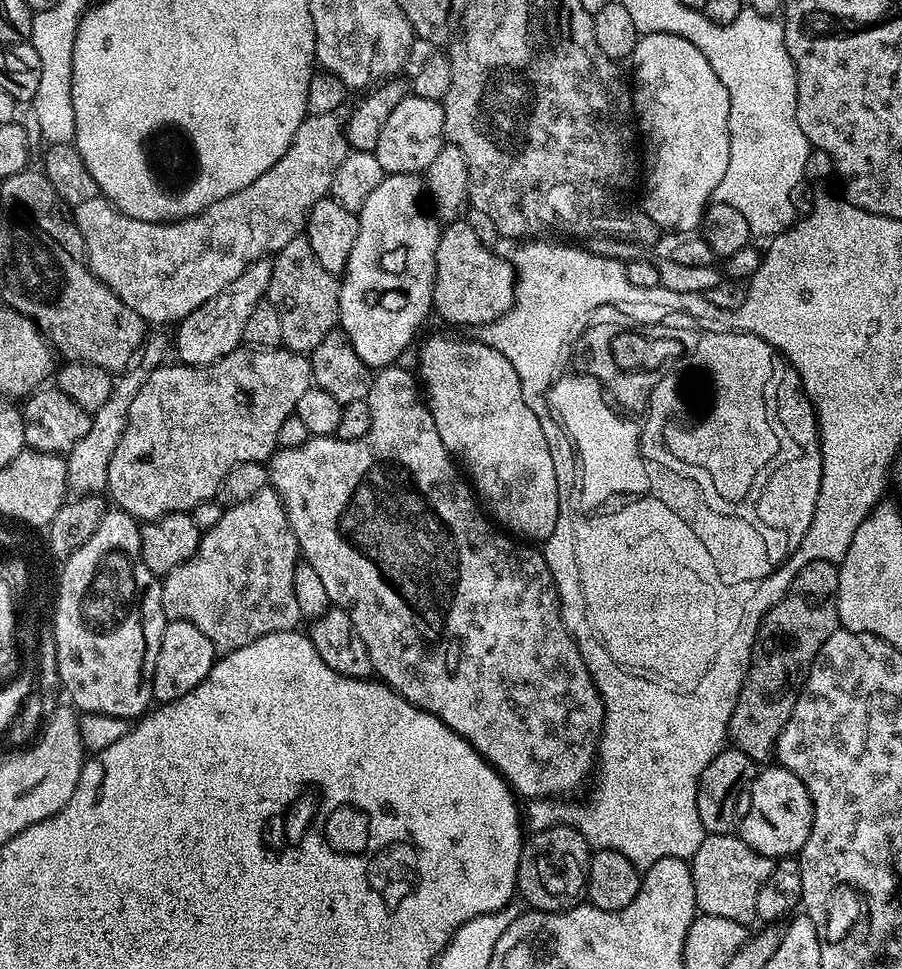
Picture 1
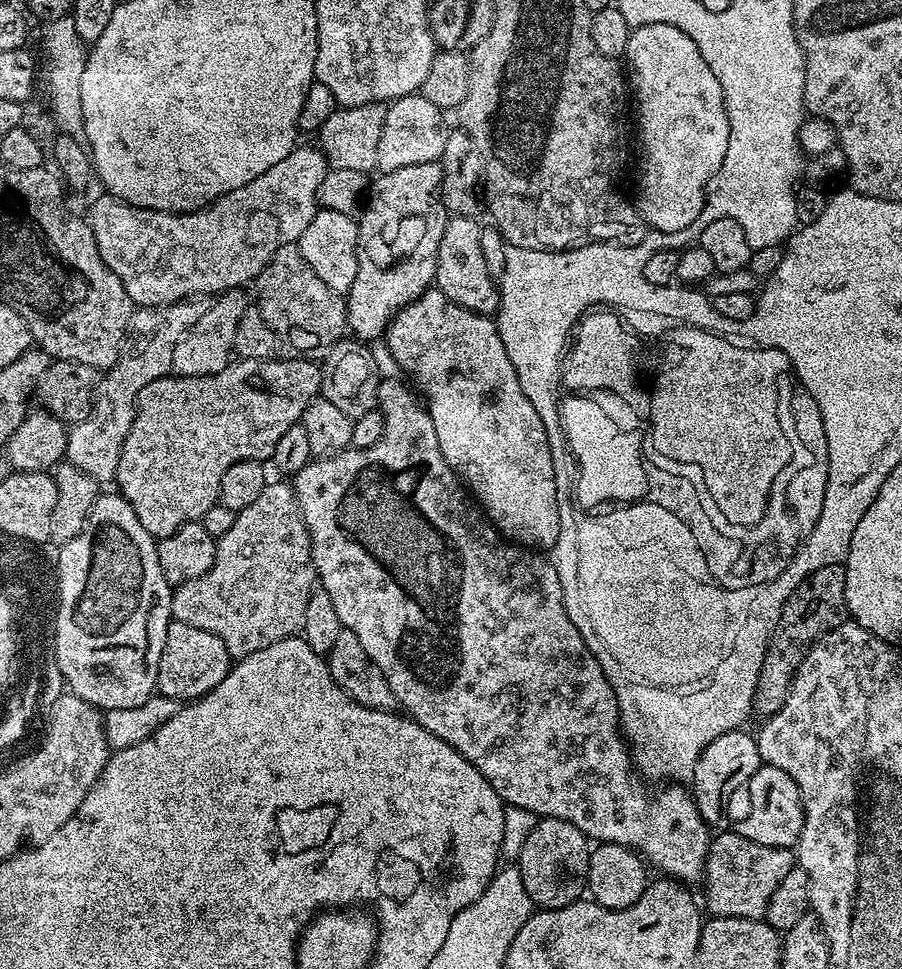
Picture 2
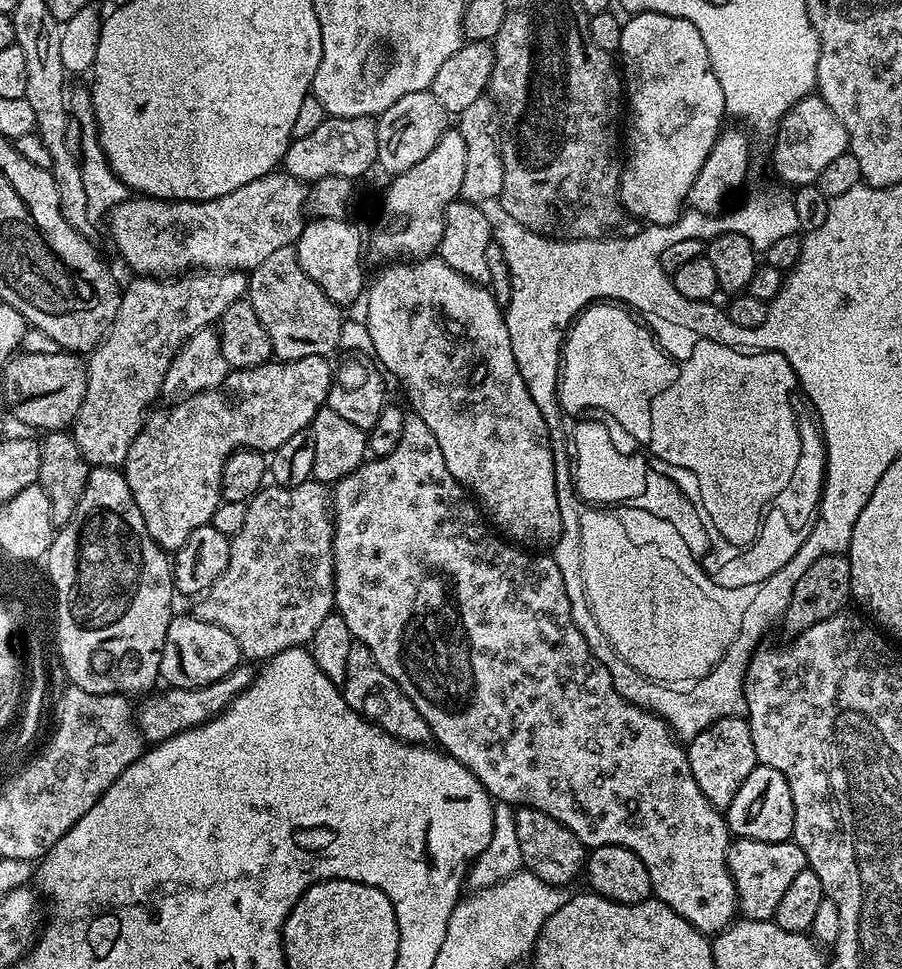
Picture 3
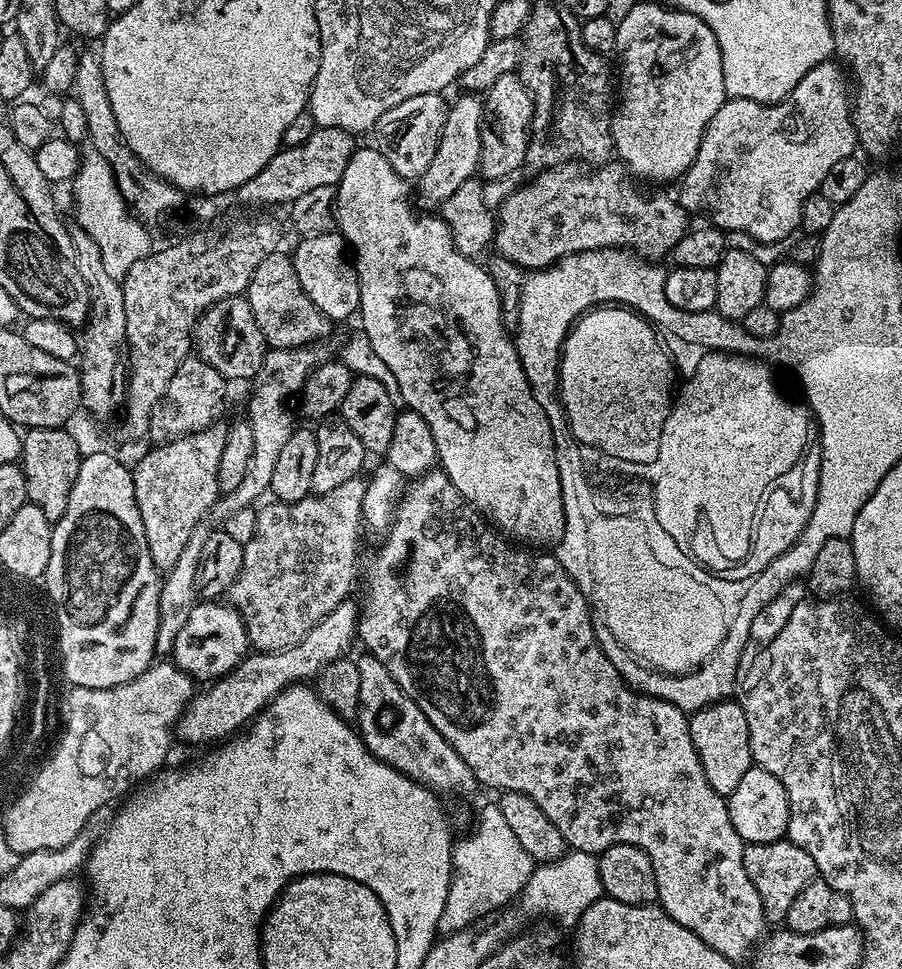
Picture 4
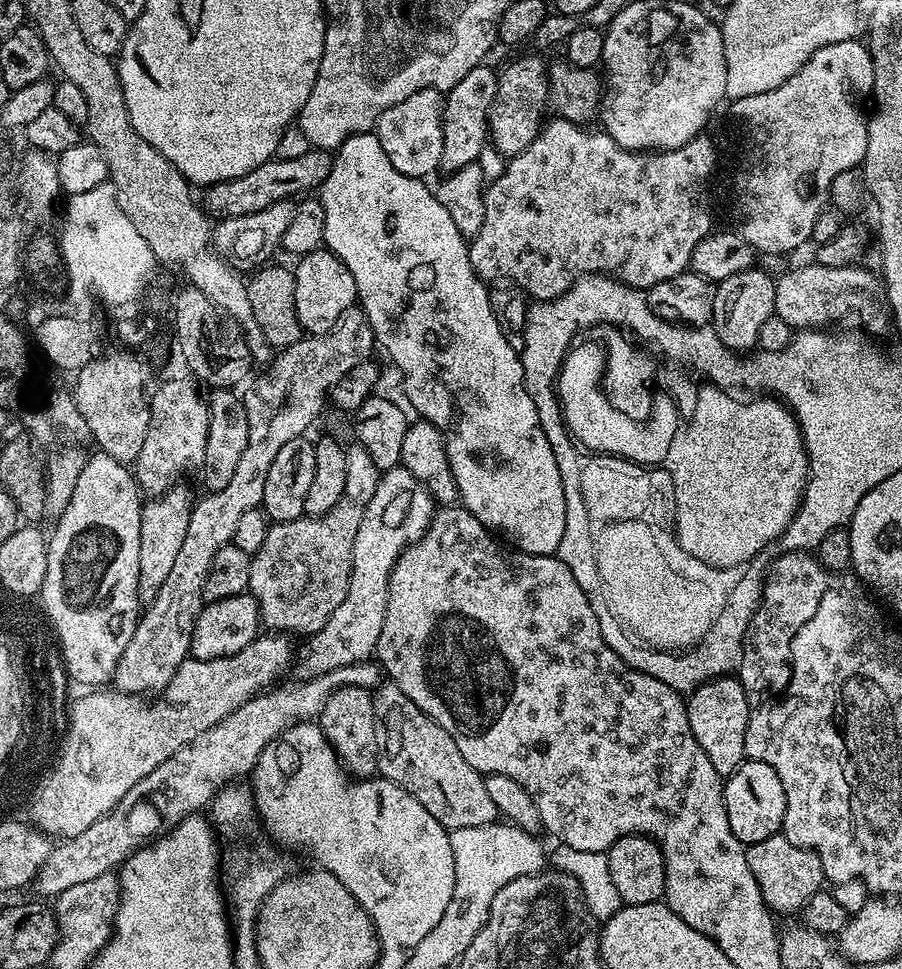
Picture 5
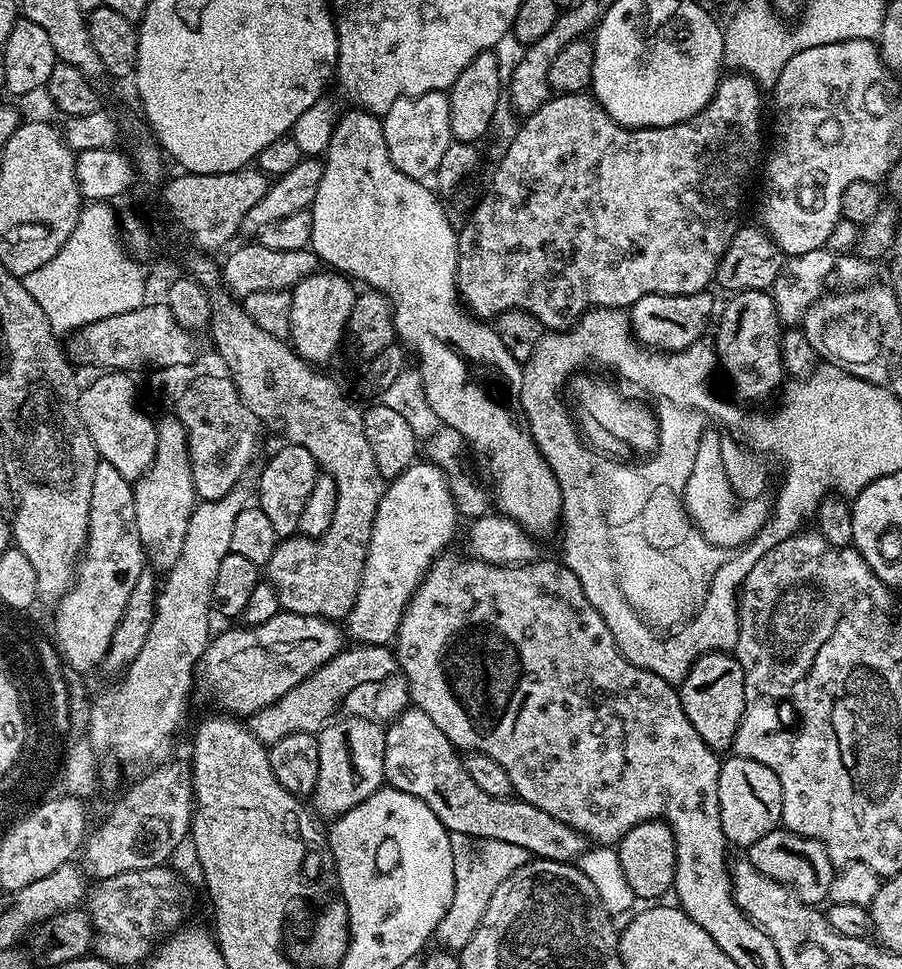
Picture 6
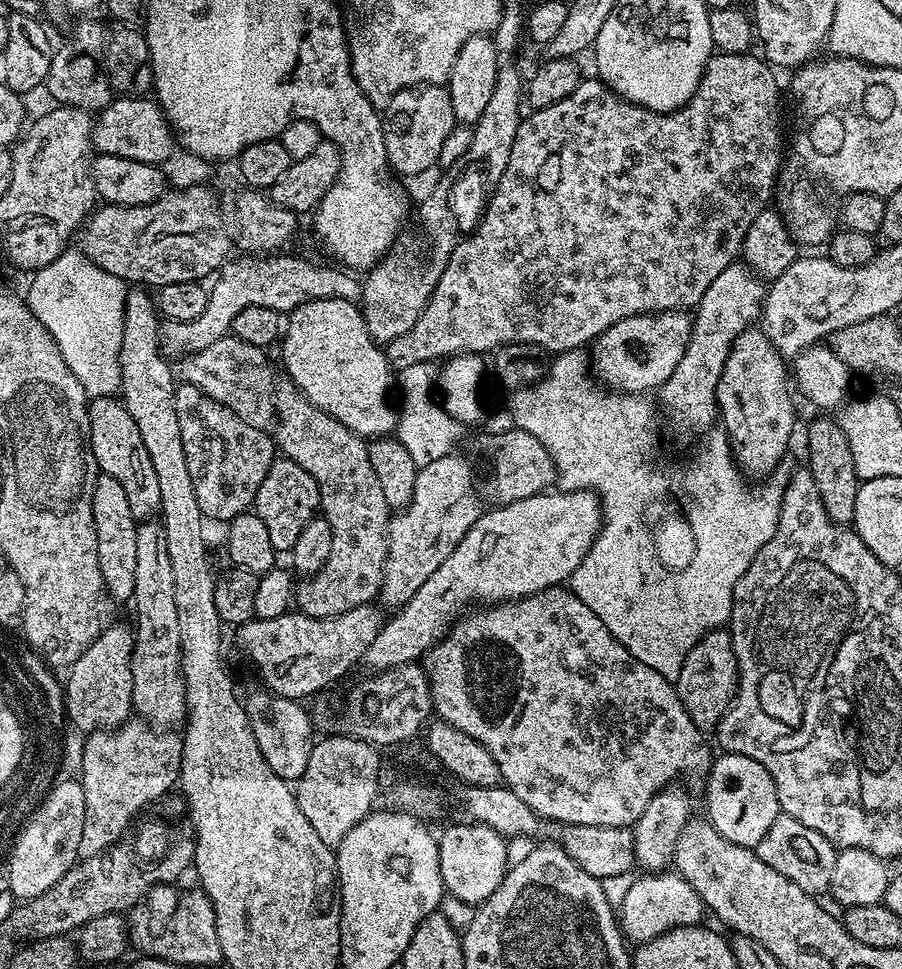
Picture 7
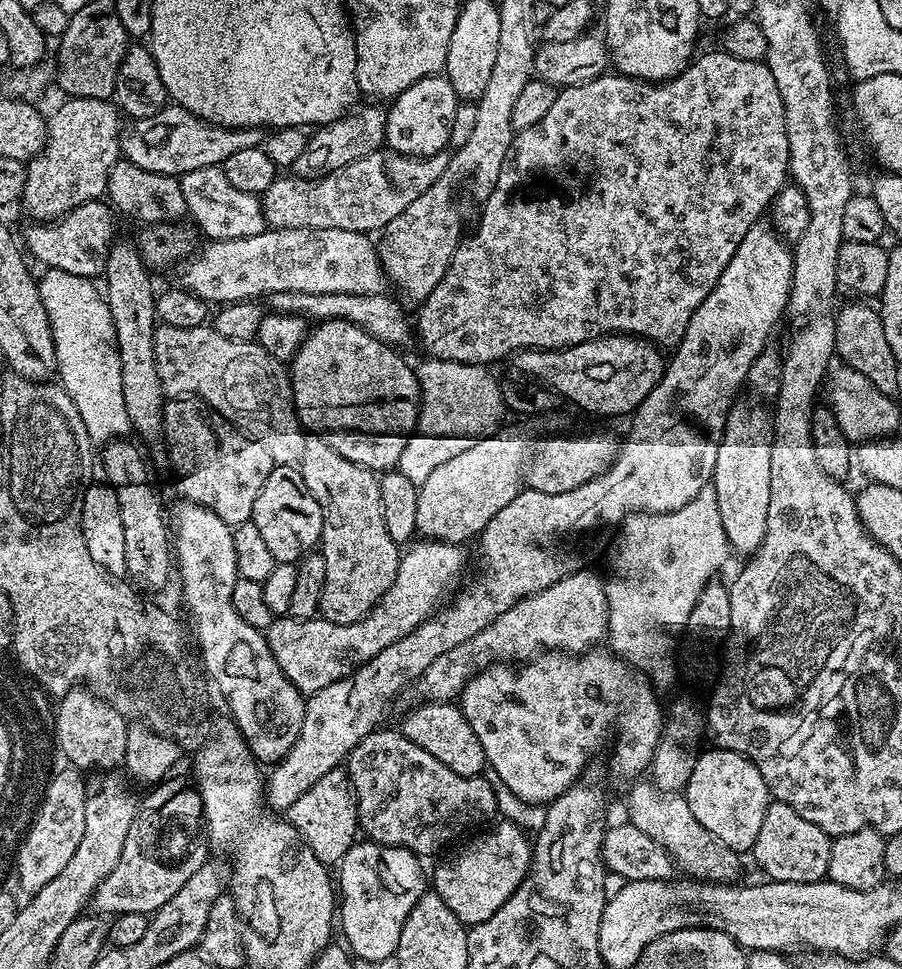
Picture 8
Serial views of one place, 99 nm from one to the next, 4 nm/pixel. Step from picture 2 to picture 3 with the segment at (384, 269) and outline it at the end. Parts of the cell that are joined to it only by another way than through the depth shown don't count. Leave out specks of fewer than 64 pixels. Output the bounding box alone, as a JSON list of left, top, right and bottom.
[366,126,466,262]

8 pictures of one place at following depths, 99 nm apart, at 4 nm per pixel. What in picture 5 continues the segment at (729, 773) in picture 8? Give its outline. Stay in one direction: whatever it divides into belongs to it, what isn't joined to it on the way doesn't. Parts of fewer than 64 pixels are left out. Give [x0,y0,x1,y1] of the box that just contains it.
[724,759,786,846]

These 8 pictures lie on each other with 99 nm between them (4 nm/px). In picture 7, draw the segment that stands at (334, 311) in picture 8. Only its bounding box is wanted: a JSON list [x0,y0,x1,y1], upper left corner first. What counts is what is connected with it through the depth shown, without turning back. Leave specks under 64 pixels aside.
[160,254,362,358]

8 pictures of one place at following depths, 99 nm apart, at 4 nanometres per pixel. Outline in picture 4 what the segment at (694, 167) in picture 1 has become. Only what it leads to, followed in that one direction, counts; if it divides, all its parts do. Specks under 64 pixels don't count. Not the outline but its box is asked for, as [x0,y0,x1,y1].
[612,4,726,181]

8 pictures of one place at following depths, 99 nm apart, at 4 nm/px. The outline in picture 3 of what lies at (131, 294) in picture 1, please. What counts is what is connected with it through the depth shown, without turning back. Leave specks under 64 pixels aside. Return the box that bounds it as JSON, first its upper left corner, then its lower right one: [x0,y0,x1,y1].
[108,170,307,278]

